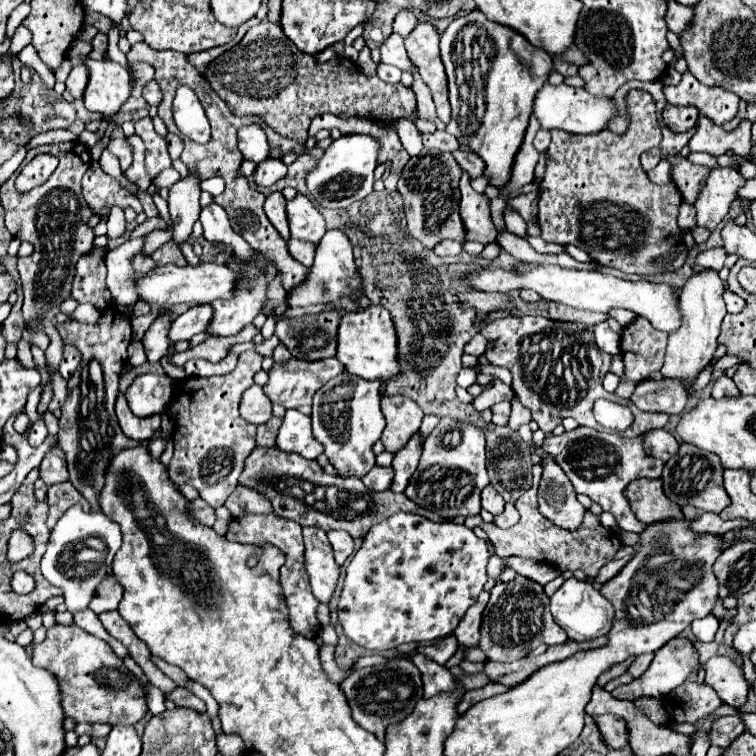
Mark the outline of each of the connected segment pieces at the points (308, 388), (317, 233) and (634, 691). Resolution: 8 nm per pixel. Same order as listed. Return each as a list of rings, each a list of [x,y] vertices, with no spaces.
[[[290,358],[288,362],[272,366],[272,370],[268,372],[270,378],[264,384],[264,394],[270,398],[272,404],[280,404],[284,408],[294,408],[294,410],[310,416],[312,396],[316,394],[316,390],[320,386],[324,386],[330,378],[338,376],[340,372],[344,372],[344,366],[336,358],[324,358],[324,360],[314,360],[314,362]]]
[[[298,192],[292,200],[288,200],[286,214],[288,214],[288,224],[290,224],[292,238],[308,240],[312,244],[320,242],[320,238],[326,232],[324,218],[304,194]]]
[[[672,638],[660,650],[656,650],[650,668],[640,678],[636,678],[634,682],[630,682],[628,686],[618,686],[612,692],[612,696],[620,698],[620,700],[634,700],[638,696],[662,698],[662,696],[668,696],[670,690],[682,686],[686,682],[688,674],[692,674],[694,670],[700,670],[700,660],[698,660],[698,650],[694,648],[692,640],[690,638]]]

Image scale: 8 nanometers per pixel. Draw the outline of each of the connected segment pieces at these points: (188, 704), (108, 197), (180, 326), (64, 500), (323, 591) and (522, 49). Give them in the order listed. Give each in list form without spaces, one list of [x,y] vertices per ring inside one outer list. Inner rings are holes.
[[[176,688],[174,692],[170,692],[166,698],[170,698],[172,702],[176,702],[176,706],[184,706],[184,708],[192,708],[192,710],[196,710],[196,712],[206,712],[206,704],[198,698],[198,696],[194,696],[192,692],[188,692],[188,690],[184,690],[184,688]]]
[[[92,162],[82,178],[82,194],[94,214],[102,214],[104,206],[132,206],[136,212],[142,212],[142,204],[126,188],[122,188],[112,176],[108,176],[98,162]]]
[[[200,304],[192,306],[184,314],[180,314],[172,326],[170,326],[170,342],[178,340],[190,340],[194,334],[204,332],[208,328],[208,322],[212,320],[212,304]]]
[[[62,482],[62,484],[54,484],[48,488],[46,494],[46,504],[48,504],[48,530],[52,530],[58,522],[58,518],[74,504],[80,504],[84,508],[84,512],[90,512],[90,502],[72,486],[72,482]]]
[[[304,528],[304,566],[310,578],[310,586],[314,596],[320,602],[328,602],[334,588],[336,588],[336,580],[340,574],[340,568],[334,564],[334,556],[332,556],[332,546],[328,544],[326,534],[320,528]],[[312,536],[318,536],[318,540],[324,546],[314,546]]]
[[[480,10],[456,18],[442,32],[440,52],[452,104],[452,120],[446,126],[446,132],[454,134],[460,144],[470,146],[486,162],[484,174],[490,176],[492,186],[500,188],[510,178],[514,156],[522,144],[528,118],[532,114],[532,100],[552,72],[552,56],[530,46],[522,34],[516,34],[516,30],[488,22]],[[464,28],[474,28],[470,60],[464,56],[464,46],[456,46],[456,36]],[[466,62],[470,62],[470,78],[468,68],[462,68]]]

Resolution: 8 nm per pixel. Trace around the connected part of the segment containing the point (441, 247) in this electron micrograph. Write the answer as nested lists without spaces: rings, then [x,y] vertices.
[[[440,242],[436,248],[434,248],[434,252],[438,254],[438,256],[458,256],[460,252],[462,252],[462,244],[460,242]]]

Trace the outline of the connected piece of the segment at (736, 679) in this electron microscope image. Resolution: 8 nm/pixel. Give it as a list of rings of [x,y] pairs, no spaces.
[[[714,656],[704,664],[704,670],[706,670],[704,682],[718,692],[724,704],[740,708],[746,702],[748,682],[742,670],[730,658]]]

